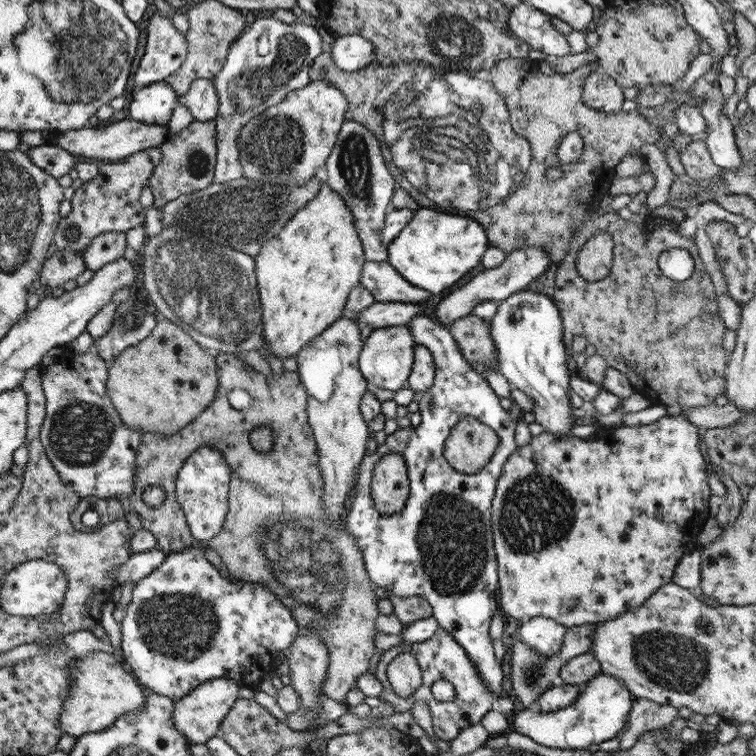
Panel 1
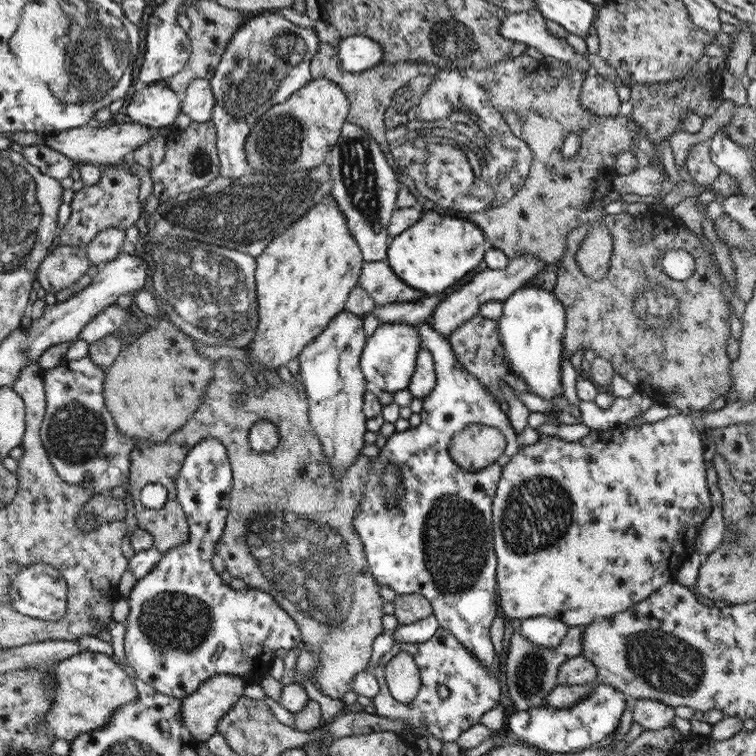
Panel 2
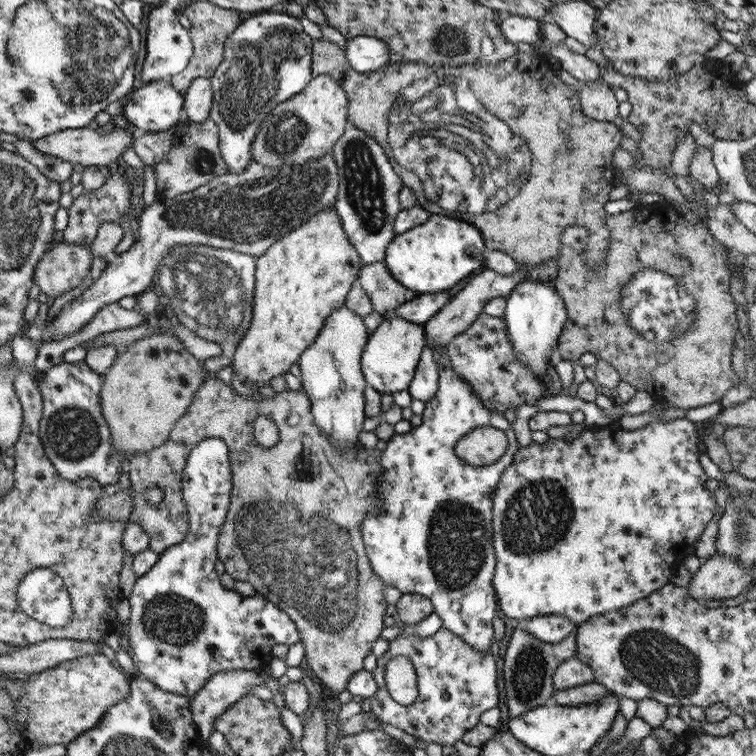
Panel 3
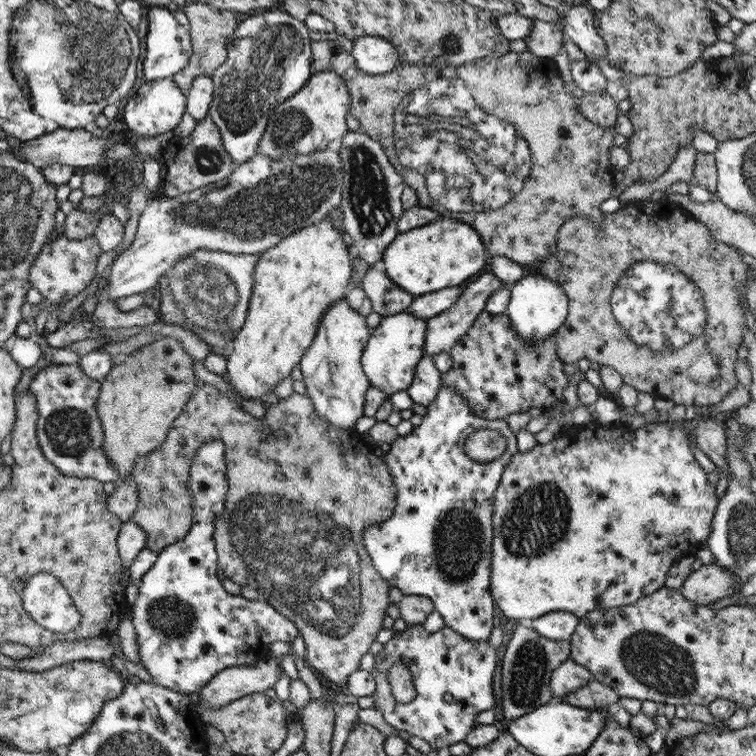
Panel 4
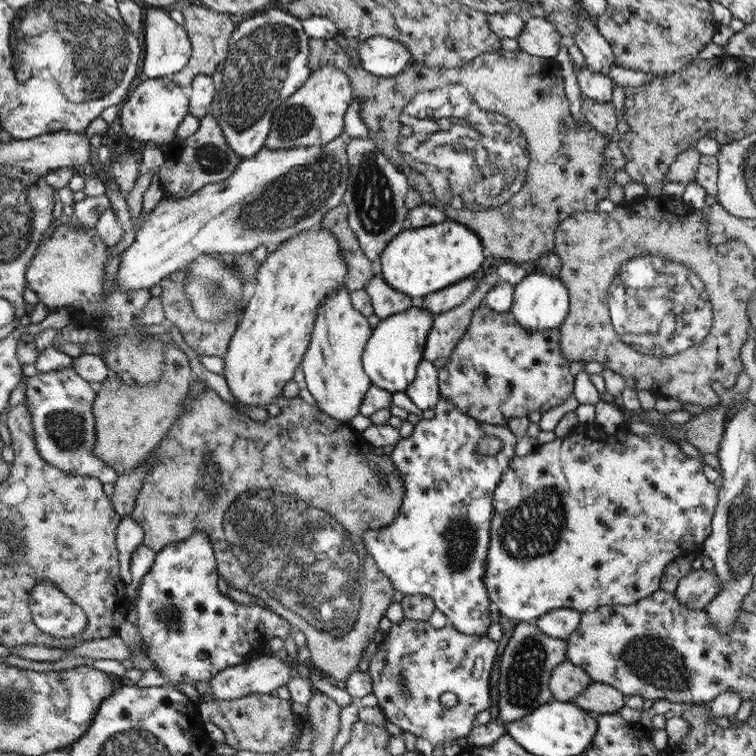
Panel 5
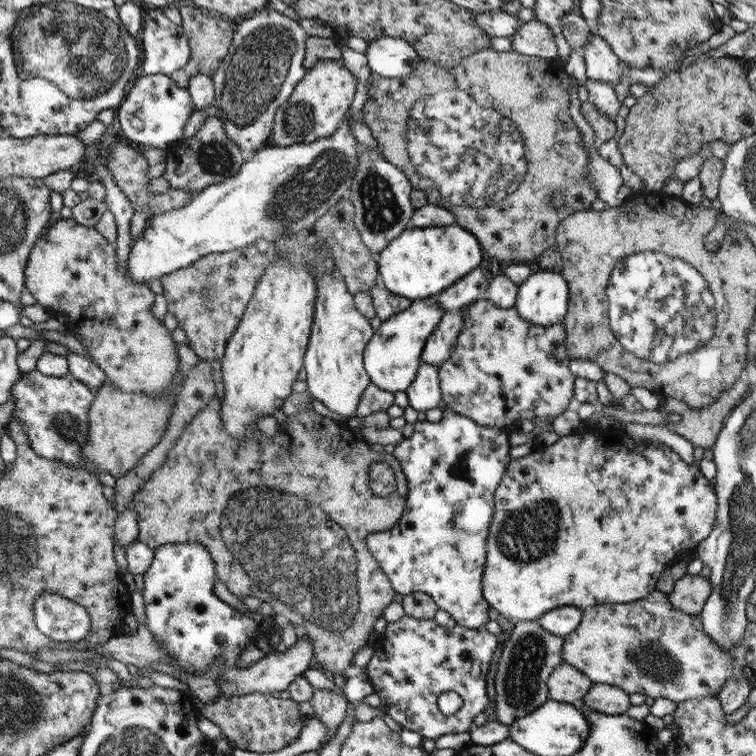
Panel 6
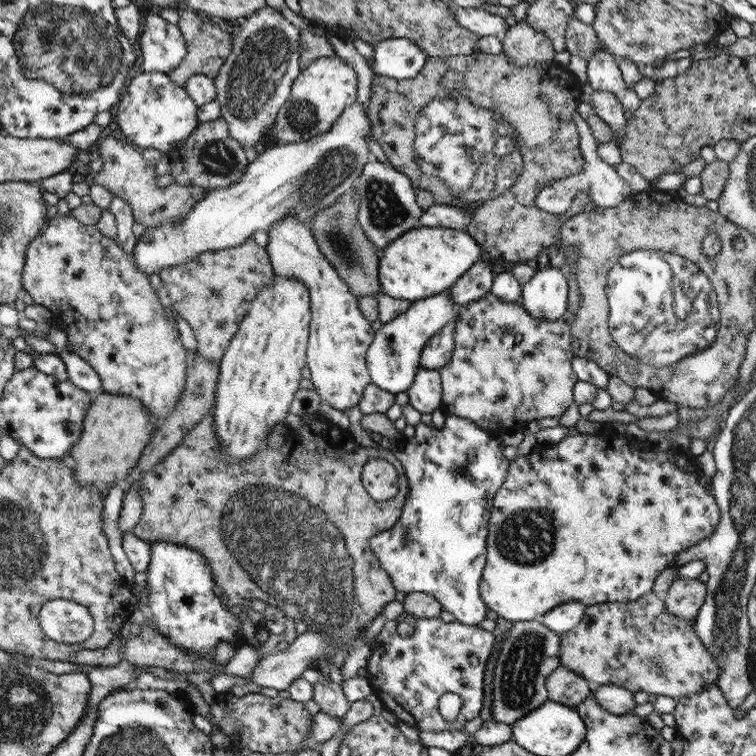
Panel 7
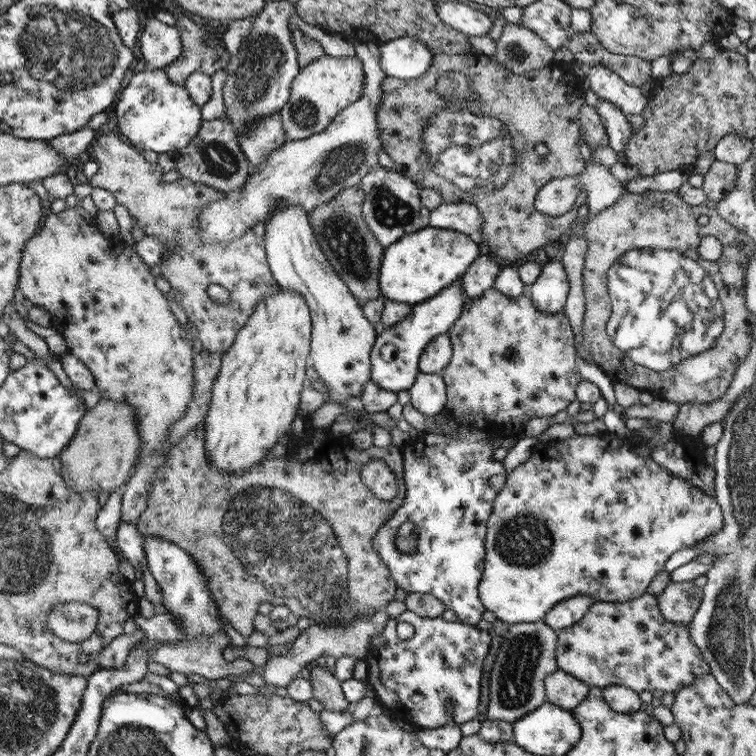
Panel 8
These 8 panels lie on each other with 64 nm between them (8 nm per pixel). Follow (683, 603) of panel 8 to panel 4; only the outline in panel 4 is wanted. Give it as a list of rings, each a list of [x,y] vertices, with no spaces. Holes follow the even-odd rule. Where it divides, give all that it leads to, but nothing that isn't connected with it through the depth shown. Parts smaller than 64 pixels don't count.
[[[714,560],[713,563],[703,564],[699,570],[692,571],[680,593],[690,603],[710,606],[727,601],[736,595],[736,584],[738,581],[734,579],[734,575]]]

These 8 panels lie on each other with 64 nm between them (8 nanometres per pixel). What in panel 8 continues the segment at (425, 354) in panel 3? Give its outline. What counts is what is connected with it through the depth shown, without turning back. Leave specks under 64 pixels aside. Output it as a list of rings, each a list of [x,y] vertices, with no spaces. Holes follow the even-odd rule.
[[[419,371],[416,382],[407,391],[411,396],[411,405],[418,412],[430,417],[444,412],[447,392],[441,374]]]

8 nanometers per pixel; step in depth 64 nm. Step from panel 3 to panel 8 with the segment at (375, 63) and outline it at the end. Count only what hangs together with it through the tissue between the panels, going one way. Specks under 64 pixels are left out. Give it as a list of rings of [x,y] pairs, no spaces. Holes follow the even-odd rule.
[[[400,37],[380,44],[381,65],[386,76],[416,79],[422,76],[434,60],[434,53],[414,37]]]

